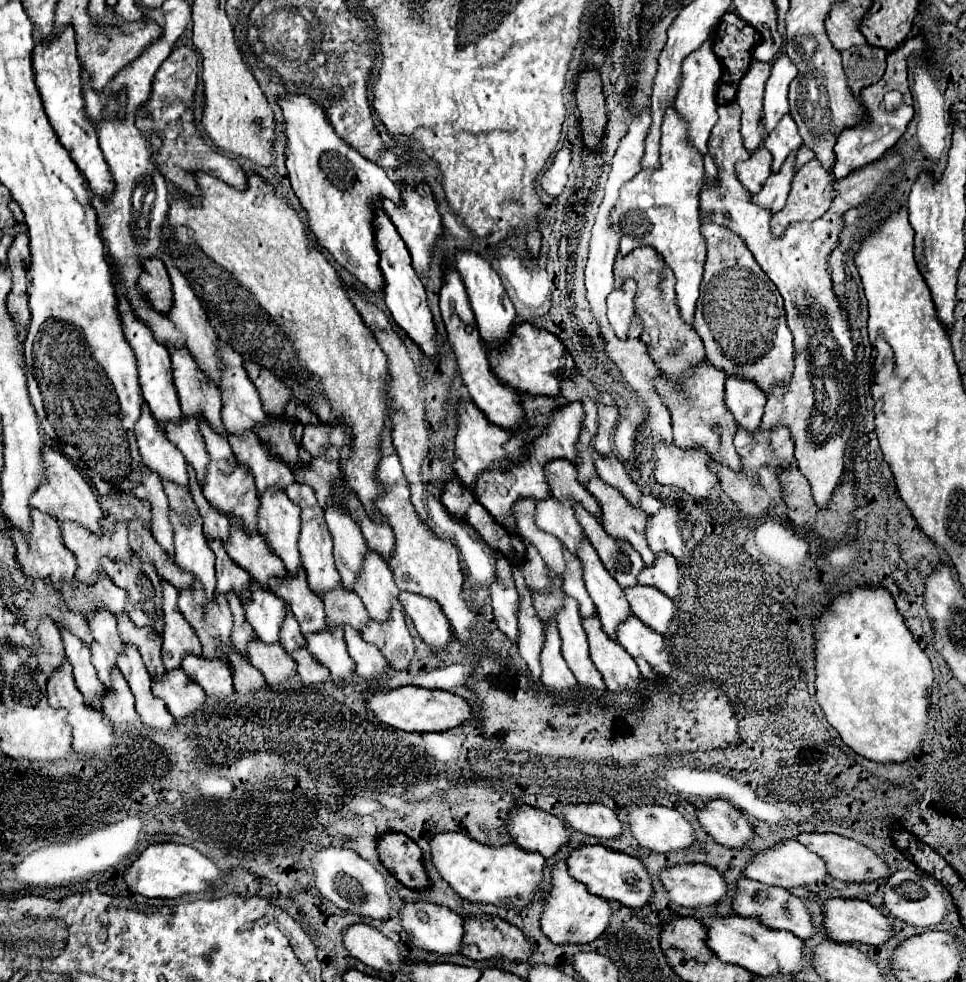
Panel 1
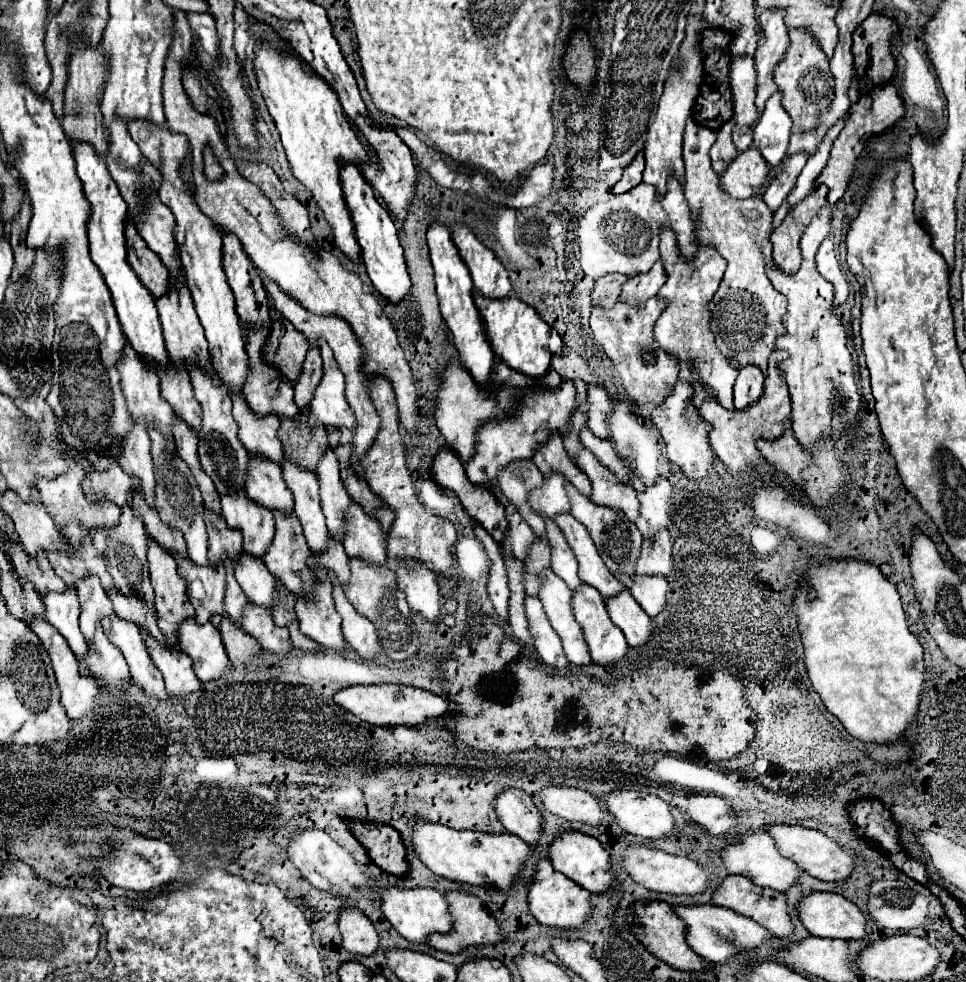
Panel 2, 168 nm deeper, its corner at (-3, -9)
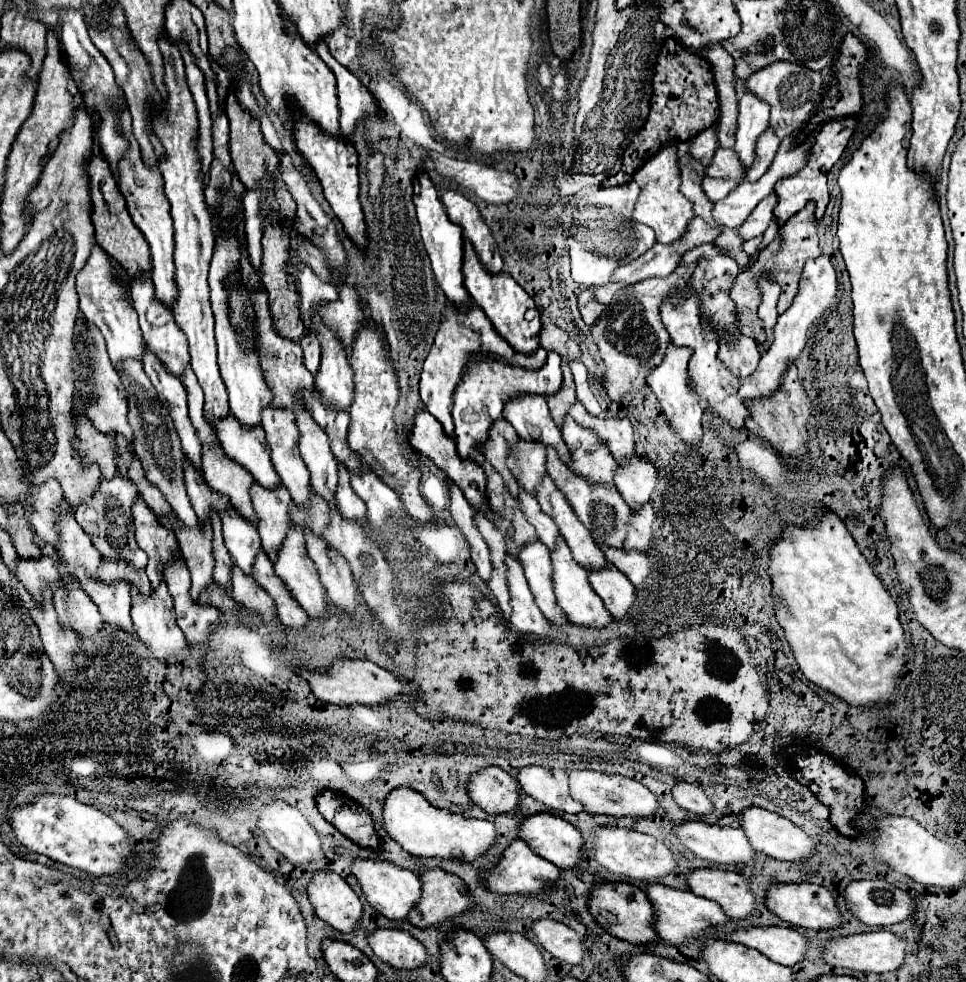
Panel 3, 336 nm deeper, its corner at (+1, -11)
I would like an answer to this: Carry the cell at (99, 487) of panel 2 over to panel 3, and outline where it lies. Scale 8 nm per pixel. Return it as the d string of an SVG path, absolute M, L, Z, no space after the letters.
M78 417L76 423L76 449L82 455L80 463L82 465L98 465L102 475L106 479L112 479L112 475L116 475L116 445L114 445L114 437L110 435L102 435L100 431L96 431L96 427L92 427L92 423L86 417Z

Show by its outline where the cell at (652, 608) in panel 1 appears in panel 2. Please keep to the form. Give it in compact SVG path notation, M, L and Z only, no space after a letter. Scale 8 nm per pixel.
M620 573L618 577L634 595L634 599L640 603L640 607L650 615L656 617L664 605L666 605L666 593L668 593L668 581L664 577L650 577L650 575L630 575Z

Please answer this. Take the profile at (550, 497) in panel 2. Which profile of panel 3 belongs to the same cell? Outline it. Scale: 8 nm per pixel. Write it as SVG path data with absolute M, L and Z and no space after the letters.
M520 439L520 445L508 457L508 467L518 479L520 487L530 495L536 493L538 483L548 475L546 471L546 447L542 443L528 443Z

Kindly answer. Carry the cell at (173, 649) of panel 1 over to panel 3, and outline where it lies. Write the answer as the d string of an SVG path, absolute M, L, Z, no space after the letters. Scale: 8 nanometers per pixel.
M138 497L134 507L134 527L136 527L136 543L142 547L142 551L148 555L146 575L152 583L152 589L160 585L164 577L164 567L168 567L170 561L180 557L180 551L176 547L176 537L172 531L164 529L156 515L146 507L146 503Z

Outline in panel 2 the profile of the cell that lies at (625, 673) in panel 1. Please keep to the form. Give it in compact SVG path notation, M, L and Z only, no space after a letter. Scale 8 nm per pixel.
M582 583L578 589L572 591L572 611L574 611L574 619L582 625L584 639L586 639L586 645L588 645L588 649L590 649L592 661L602 663L602 665L612 665L612 663L622 661L622 659L626 657L626 649L628 649L626 637L624 637L624 633L612 623L612 619L608 617L604 599L602 599L602 595L600 595L594 587Z

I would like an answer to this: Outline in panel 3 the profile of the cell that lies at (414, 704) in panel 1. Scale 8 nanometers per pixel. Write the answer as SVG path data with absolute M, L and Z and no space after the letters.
M336 661L334 667L328 673L308 673L304 671L304 677L308 679L316 699L320 699L326 705L338 705L338 707L352 707L352 705L388 705L398 695L410 695L406 683L402 683L398 677L394 677L390 671L378 667L372 661Z

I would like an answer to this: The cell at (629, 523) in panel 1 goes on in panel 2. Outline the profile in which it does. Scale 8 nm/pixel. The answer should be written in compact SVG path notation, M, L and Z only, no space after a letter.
M582 447L576 453L578 467L588 475L592 483L592 495L590 499L598 505L608 505L624 511L630 521L636 521L638 517L638 497L636 491L628 485L624 485L610 469L600 465L600 461L594 457L594 453L586 447Z

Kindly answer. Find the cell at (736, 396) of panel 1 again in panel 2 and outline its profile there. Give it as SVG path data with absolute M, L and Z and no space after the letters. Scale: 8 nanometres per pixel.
M746 365L744 369L740 369L740 375L734 383L734 407L744 409L752 401L756 401L762 393L762 383L764 383L764 375L760 367Z

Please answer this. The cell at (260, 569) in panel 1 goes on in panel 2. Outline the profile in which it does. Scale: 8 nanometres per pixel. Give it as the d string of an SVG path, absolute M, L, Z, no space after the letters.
M240 489L236 493L222 495L220 499L222 499L222 517L226 519L226 523L232 529L240 529L242 535L244 535L244 551L254 555L254 557L264 557L264 553L270 547L272 537L274 537L274 515L272 515L272 511L264 509L262 505L256 505L254 501L250 501L246 497L244 489Z

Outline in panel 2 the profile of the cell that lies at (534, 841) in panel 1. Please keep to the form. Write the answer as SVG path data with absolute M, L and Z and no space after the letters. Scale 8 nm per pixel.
M504 789L494 797L492 807L508 833L518 835L526 843L536 843L542 835L542 815L532 803L532 797L522 789Z

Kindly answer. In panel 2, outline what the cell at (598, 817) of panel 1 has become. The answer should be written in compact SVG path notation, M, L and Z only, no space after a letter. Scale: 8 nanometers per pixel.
M546 785L540 791L540 799L550 813L560 815L566 821L582 821L582 823L598 825L604 819L604 811L596 801L596 797L576 787Z

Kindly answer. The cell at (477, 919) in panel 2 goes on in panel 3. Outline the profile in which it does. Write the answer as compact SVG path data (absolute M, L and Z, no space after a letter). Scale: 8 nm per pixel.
M424 871L422 881L422 899L408 913L408 921L418 929L432 929L450 921L452 917L474 909L476 901L466 887L466 883L450 873Z

